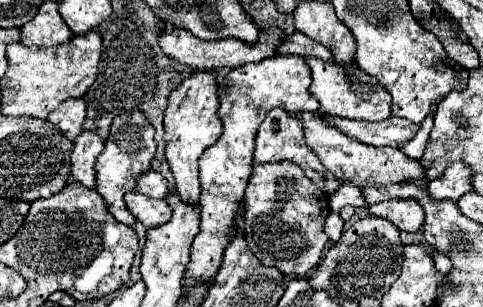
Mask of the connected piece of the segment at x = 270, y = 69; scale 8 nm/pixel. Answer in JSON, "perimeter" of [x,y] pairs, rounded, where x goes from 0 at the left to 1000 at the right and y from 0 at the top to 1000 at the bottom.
{"perimeter":[[[567,182],[530,208],[505,208],[497,221],[476,228],[460,267],[451,274],[451,326],[455,358],[451,378],[460,391],[460,443],[422,489],[414,508],[414,762],[398,795],[398,840],[381,906],[381,945],[398,938],[410,912],[439,919],[455,853],[464,808],[480,769],[480,723],[493,684],[493,658],[505,638],[505,612],[513,599],[513,573],[522,567],[522,508],[526,508],[526,450],[534,410],[547,378],[563,352],[592,352],[596,365],[658,365],[663,339],[638,300],[642,280],[642,221],[629,189],[617,182]]]}

